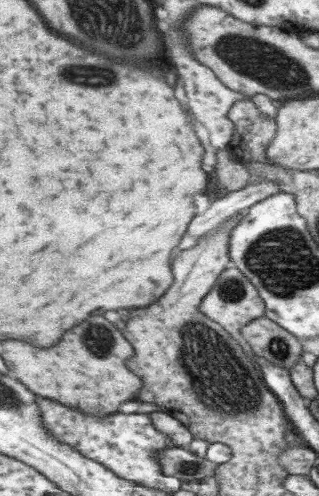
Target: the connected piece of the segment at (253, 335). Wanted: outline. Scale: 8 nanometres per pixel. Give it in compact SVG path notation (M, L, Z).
M264 316L258 317L246 325L242 325L240 327L240 334L244 338L246 348L250 350L251 354L256 354L260 358L266 358L268 362L272 362L275 366L284 369L289 370L294 364L297 364L296 362L302 353L300 343L298 343L298 339L295 336L292 336L290 332L286 332L284 328Z

